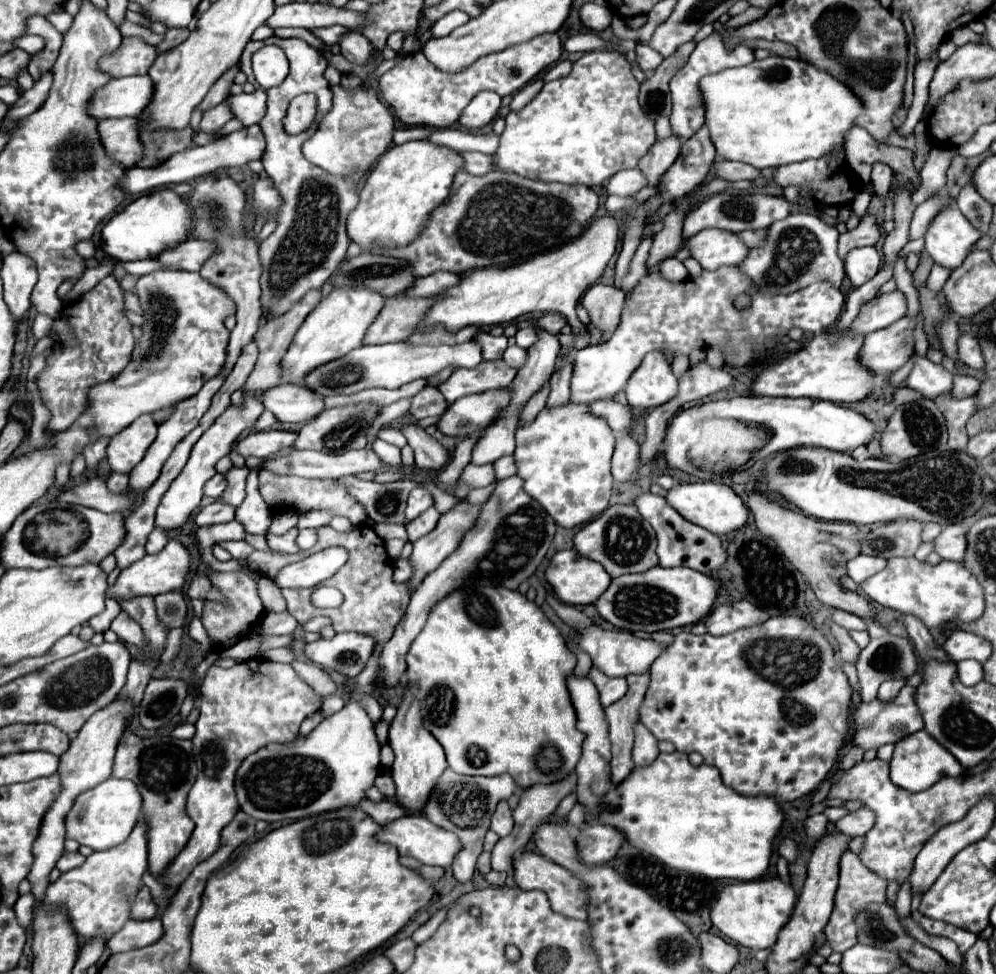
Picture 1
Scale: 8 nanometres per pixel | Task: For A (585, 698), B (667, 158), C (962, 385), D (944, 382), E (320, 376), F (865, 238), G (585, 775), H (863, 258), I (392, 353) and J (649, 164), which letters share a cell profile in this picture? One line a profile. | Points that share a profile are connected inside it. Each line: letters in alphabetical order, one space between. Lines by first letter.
A G
B J
C
D
E I
F
H

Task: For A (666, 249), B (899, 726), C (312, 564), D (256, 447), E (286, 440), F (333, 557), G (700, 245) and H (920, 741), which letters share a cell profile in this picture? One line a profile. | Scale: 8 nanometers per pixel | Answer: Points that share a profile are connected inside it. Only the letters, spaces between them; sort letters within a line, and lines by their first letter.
A
B
C F
D E
G
H

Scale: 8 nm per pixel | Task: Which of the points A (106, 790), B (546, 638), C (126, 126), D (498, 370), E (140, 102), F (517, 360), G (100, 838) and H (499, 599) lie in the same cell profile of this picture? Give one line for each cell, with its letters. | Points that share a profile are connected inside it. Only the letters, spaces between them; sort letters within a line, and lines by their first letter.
A G
B H
C
D
E
F

